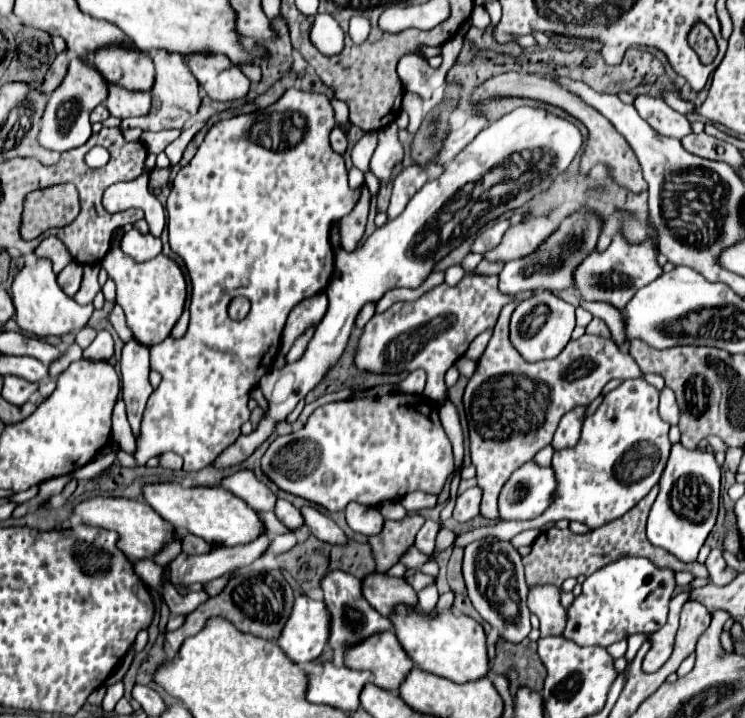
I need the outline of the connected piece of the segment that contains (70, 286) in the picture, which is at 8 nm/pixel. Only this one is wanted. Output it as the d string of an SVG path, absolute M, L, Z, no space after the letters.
M72 261L68 267L64 267L58 273L58 285L68 297L74 297L78 293L80 283L82 283L82 273L84 273L84 269L76 261Z

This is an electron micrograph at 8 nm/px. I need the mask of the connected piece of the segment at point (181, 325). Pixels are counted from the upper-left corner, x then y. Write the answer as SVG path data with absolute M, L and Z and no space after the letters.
M184 309L180 319L172 329L171 336L174 338L181 338L187 331L190 319L189 309Z

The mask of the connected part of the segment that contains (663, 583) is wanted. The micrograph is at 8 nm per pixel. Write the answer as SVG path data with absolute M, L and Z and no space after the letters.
M644 557L618 559L582 583L582 593L566 609L566 627L562 637L576 645L608 647L628 639L634 633L654 633L664 627L668 617L668 601L674 591L674 573L654 567Z

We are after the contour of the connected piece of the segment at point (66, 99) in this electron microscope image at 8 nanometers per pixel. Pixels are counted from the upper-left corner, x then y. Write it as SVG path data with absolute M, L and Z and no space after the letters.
M74 57L70 59L70 67L64 81L50 97L52 99L46 105L46 111L42 117L42 129L38 135L40 145L60 153L84 145L92 135L90 113L96 105L106 101L106 79L102 77L102 73L94 65L82 61L80 57Z

